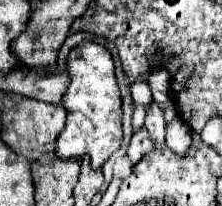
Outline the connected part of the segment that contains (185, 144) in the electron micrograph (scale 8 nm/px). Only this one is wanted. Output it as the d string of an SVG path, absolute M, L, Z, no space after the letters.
M175 117L173 123L167 125L167 147L175 153L175 155L185 155L185 151L189 151L191 145L191 133L185 127L185 123Z

